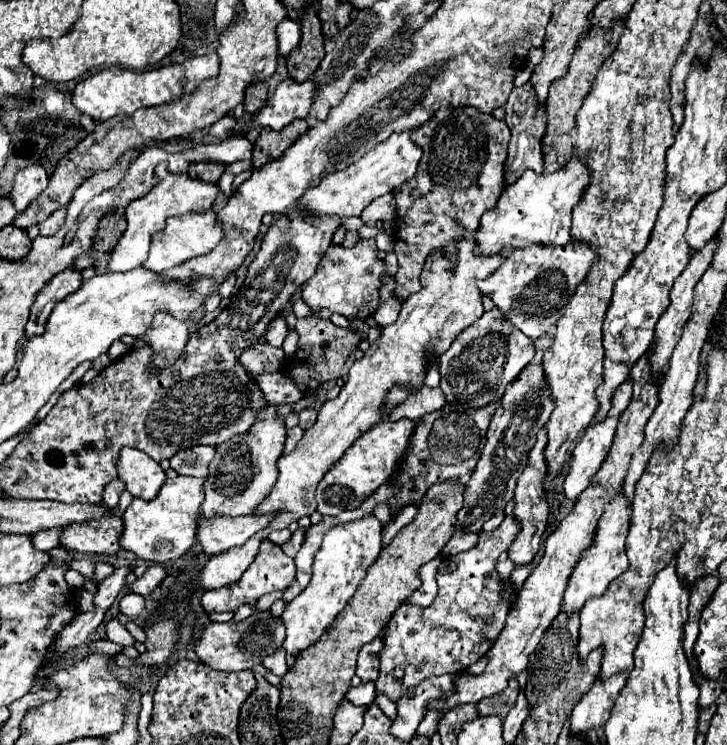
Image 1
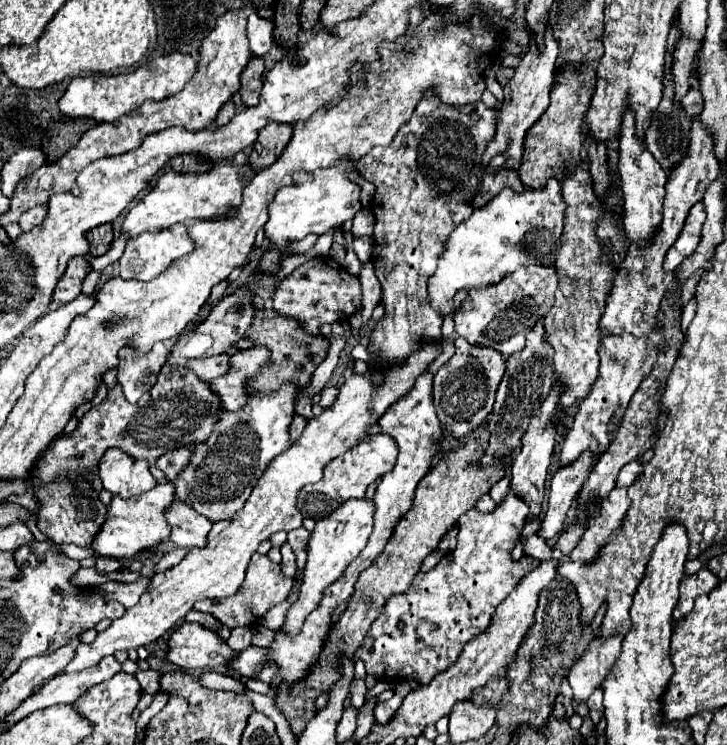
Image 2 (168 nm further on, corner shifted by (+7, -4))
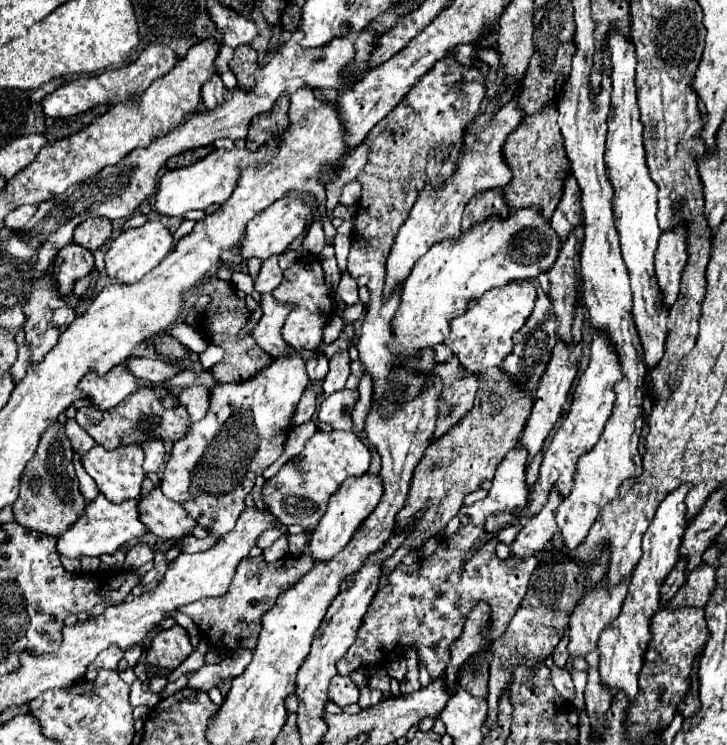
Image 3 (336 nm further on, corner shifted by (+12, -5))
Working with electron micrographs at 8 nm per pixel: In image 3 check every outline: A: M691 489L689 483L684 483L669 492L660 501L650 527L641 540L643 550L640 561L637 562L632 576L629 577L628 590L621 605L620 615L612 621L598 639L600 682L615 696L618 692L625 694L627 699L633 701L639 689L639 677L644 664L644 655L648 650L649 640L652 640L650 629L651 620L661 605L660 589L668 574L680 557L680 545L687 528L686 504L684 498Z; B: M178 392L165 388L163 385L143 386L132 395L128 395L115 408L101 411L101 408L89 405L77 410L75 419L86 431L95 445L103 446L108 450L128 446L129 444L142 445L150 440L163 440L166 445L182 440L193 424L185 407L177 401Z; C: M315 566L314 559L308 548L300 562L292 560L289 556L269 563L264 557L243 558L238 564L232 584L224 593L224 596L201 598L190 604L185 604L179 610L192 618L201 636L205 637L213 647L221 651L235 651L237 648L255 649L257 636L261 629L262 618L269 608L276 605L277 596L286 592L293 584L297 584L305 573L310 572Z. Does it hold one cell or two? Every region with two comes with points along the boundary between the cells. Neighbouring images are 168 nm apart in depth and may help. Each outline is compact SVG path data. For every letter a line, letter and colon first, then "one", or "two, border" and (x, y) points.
A: one
B: one
C: one

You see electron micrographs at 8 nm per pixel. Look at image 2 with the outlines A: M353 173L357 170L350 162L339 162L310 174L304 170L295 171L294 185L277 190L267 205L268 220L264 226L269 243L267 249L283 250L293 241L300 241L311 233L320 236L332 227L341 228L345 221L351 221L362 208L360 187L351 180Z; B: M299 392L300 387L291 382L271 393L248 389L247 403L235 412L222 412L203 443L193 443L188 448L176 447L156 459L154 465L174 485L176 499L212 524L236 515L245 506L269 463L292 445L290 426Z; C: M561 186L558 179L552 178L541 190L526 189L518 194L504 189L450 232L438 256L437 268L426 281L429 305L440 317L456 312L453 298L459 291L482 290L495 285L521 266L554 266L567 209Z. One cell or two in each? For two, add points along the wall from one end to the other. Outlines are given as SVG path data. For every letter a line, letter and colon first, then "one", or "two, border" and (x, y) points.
A: one
B: two, border (188, 448), (188, 461), (171, 481)
C: one

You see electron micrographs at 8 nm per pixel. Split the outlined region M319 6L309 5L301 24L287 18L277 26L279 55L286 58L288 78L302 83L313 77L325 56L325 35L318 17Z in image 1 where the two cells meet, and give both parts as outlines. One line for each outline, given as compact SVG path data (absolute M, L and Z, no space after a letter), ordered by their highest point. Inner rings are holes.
M312 4L303 13L300 46L285 59L288 78L294 79L298 83L313 77L325 56L326 38L322 32L322 22L318 17L318 10L319 6Z
M287 18L277 26L276 31L279 34L279 55L287 58L292 51L300 46L302 39L301 24L296 20Z

